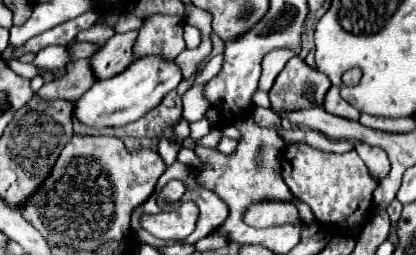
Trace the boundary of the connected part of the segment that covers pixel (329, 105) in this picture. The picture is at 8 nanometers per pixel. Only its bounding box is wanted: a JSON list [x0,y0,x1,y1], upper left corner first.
[324,86,360,120]

